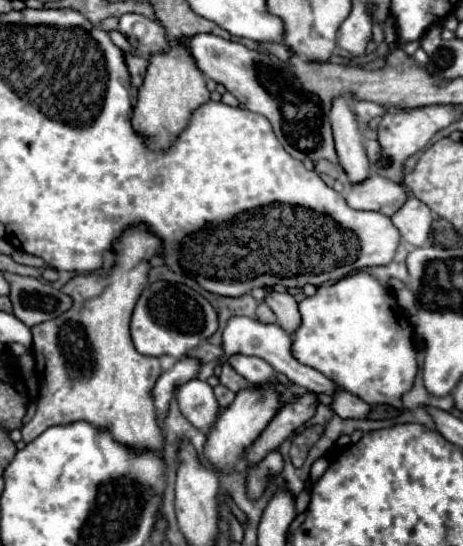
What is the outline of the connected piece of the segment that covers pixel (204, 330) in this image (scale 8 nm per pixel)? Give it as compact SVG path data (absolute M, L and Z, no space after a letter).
M155 281L145 287L131 317L131 339L135 349L151 357L173 355L181 359L201 341L207 341L215 331L217 313L213 311L211 303L191 287L181 283Z

